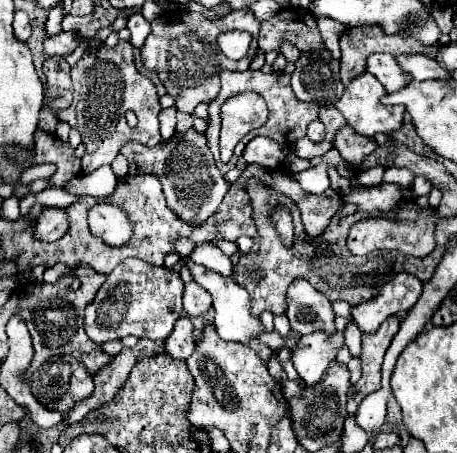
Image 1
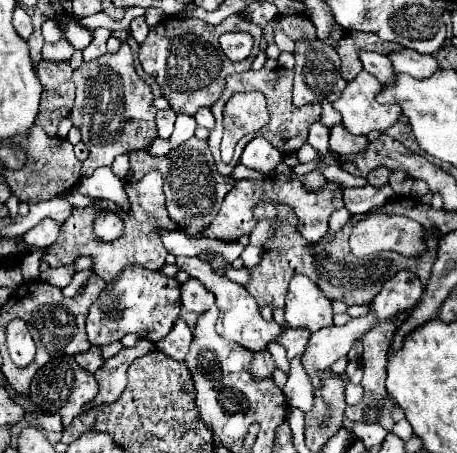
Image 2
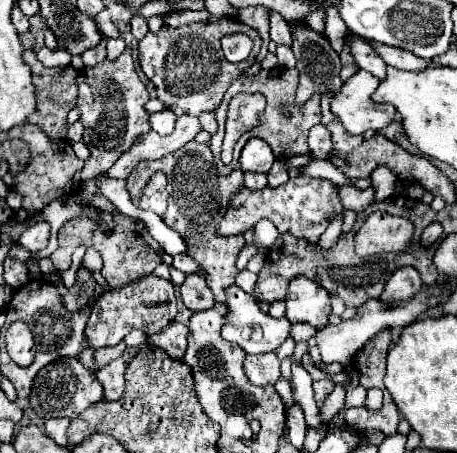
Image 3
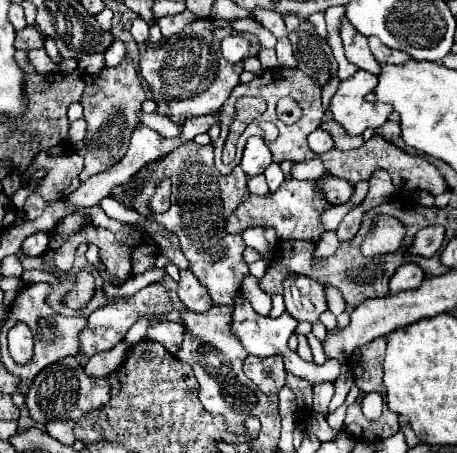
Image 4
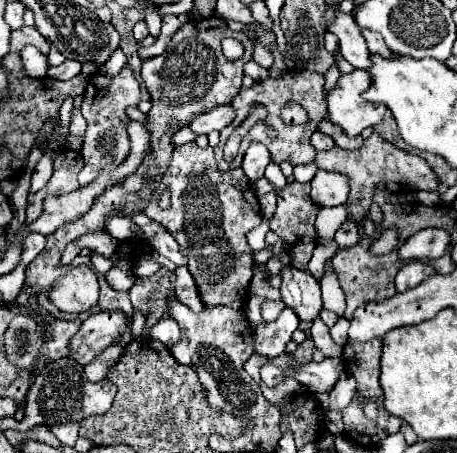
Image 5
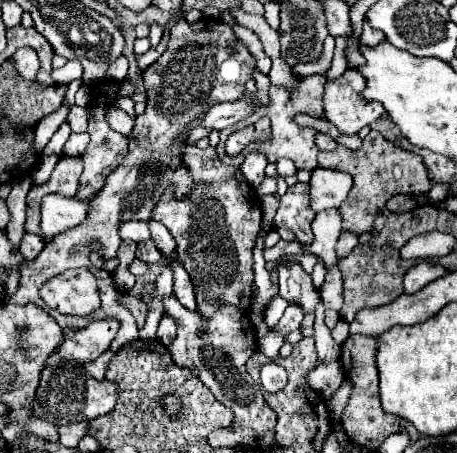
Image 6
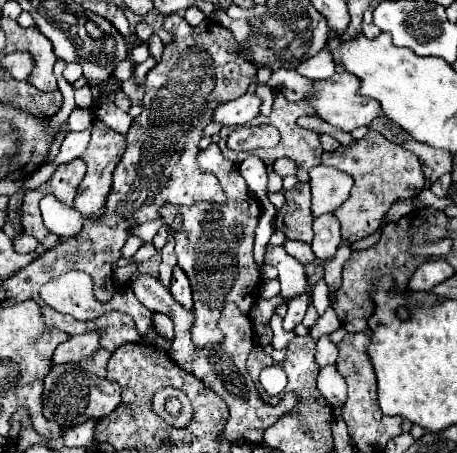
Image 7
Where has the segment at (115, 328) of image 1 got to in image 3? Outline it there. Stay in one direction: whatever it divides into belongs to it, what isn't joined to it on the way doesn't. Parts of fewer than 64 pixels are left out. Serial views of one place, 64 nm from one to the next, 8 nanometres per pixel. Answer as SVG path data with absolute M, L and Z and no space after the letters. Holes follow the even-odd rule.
M146 274L120 288L112 288L104 292L92 306L84 334L92 348L114 346L132 330L142 330L146 336L162 332L166 326L174 322L176 314L178 314L178 304L176 304L174 284L154 274Z

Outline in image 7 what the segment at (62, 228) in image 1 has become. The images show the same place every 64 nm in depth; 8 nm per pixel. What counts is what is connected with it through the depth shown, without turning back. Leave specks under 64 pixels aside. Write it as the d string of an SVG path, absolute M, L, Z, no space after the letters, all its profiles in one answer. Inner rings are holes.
M22 234L14 240L14 248L16 252L24 252L24 254L30 254L30 252L36 252L36 248L40 246L40 242L36 242L34 236L30 234Z

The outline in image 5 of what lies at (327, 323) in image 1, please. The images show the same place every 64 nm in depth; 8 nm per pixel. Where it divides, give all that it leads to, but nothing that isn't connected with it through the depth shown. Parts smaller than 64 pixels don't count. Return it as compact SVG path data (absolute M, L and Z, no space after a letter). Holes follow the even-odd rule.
M284 268L282 270L282 302L296 312L300 320L316 320L322 312L322 296L320 296L320 282L308 274L300 272L296 268Z

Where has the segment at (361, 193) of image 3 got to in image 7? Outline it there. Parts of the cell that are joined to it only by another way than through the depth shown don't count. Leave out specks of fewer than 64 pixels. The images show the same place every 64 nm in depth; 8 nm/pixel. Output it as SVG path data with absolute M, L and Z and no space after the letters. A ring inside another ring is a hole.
M316 166L310 172L312 186L312 214L320 216L334 212L346 198L354 184L353 178L328 166Z

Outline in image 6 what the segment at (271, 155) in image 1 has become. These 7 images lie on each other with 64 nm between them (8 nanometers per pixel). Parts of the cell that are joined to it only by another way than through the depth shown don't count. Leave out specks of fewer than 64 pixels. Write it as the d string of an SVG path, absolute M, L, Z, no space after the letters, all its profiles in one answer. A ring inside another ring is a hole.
M248 152L246 158L244 158L244 162L242 162L242 166L240 166L240 172L248 180L248 184L252 184L254 188L258 188L258 184L264 178L266 164L268 164L268 158L266 158L264 152Z

